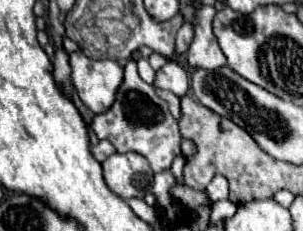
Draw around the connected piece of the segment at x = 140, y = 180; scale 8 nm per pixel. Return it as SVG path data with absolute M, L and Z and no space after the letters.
M112 153L102 161L104 181L112 193L122 199L144 197L150 193L154 173L148 161L138 153Z

